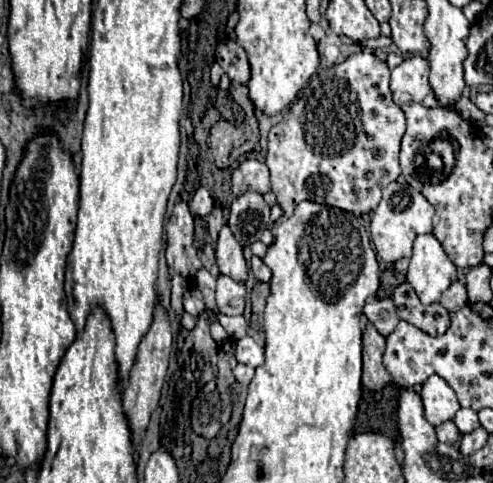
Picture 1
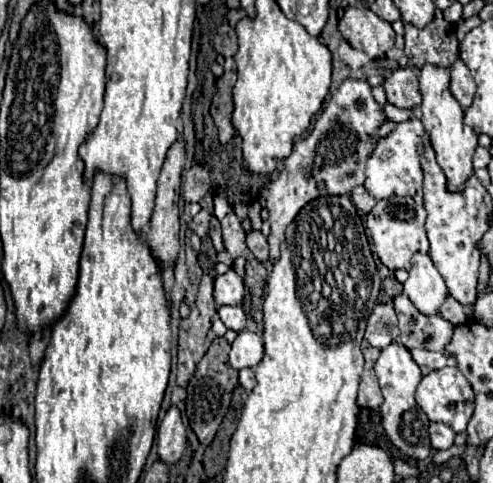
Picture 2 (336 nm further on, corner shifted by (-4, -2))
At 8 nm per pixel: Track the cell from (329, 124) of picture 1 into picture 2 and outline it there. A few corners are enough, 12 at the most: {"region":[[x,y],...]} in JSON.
{"region":[[343,80],[261,190],[269,262],[307,202],[363,186],[385,120]]}

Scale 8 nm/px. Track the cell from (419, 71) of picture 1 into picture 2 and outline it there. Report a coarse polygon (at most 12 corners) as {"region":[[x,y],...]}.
{"region":[[397,68],[385,82],[387,102],[417,108],[421,92],[411,68]]}

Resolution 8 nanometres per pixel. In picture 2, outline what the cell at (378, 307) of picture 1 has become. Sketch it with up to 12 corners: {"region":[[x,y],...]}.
{"region":[[377,304],[367,320],[365,338],[375,348],[397,340],[393,304]]}

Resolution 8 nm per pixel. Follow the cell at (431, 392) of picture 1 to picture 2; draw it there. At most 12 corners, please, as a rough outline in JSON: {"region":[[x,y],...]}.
{"region":[[457,368],[423,376],[415,400],[431,422],[465,432],[473,390]]}

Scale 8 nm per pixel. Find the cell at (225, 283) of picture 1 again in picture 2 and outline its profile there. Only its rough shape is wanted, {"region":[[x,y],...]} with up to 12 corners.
{"region":[[219,306],[227,328],[241,332],[247,316],[241,306]]}

